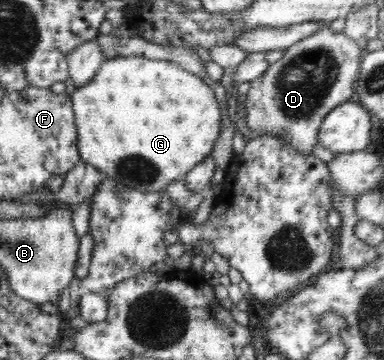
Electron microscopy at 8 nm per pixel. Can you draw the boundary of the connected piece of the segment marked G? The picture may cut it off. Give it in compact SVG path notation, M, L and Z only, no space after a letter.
M113 57L112 59L105 59L98 68L98 71L94 74L94 77L88 81L88 83L76 87L75 92L71 95L71 102L77 128L79 159L93 165L102 173L106 173L108 178L112 178L118 184L141 192L164 190L170 182L184 180L186 174L196 166L197 163L203 162L206 157L210 156L221 128L221 110L216 100L214 90L212 90L200 76L182 69L179 65L171 61L151 60L146 59L146 57Z

